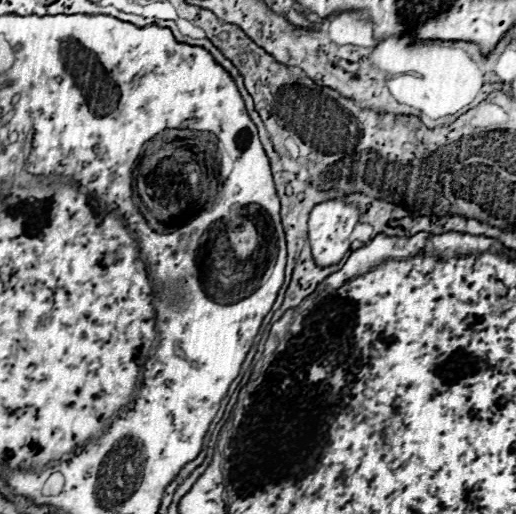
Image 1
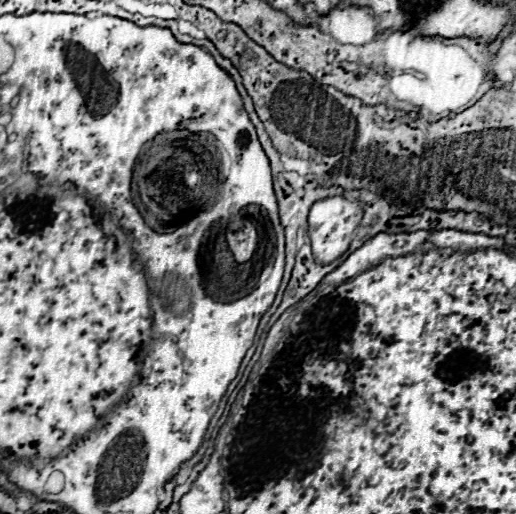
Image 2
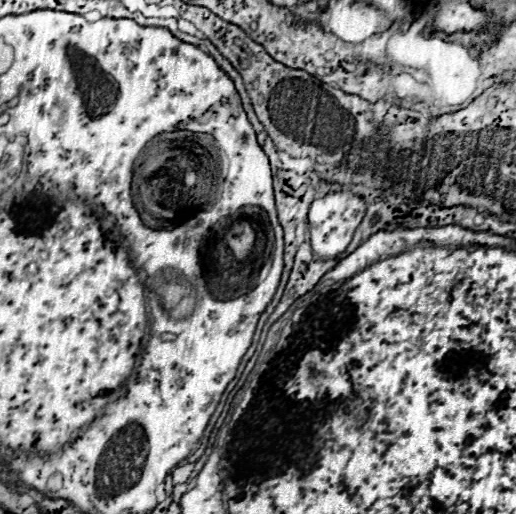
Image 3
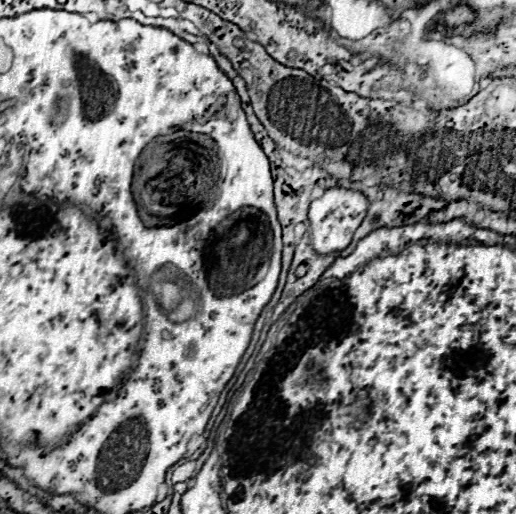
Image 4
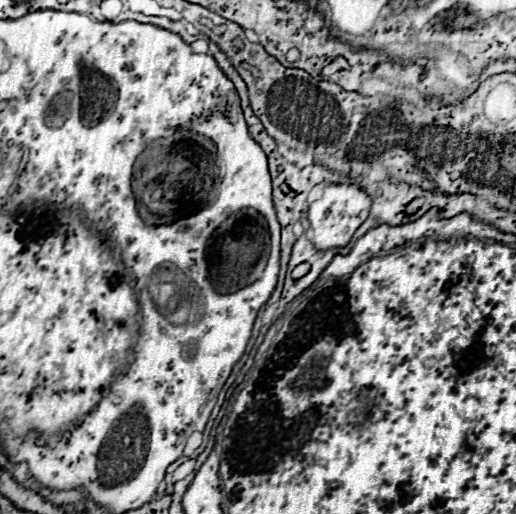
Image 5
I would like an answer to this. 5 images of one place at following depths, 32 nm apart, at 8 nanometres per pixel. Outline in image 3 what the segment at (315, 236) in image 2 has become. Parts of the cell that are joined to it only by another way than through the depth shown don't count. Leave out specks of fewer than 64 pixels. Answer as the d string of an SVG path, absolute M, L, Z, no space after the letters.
M334 192L324 196L322 200L314 200L308 212L308 222L310 222L312 250L316 252L316 256L320 256L320 260L330 260L342 254L348 248L356 228L360 226L364 212L366 212L364 200L358 196L348 196L344 192Z

